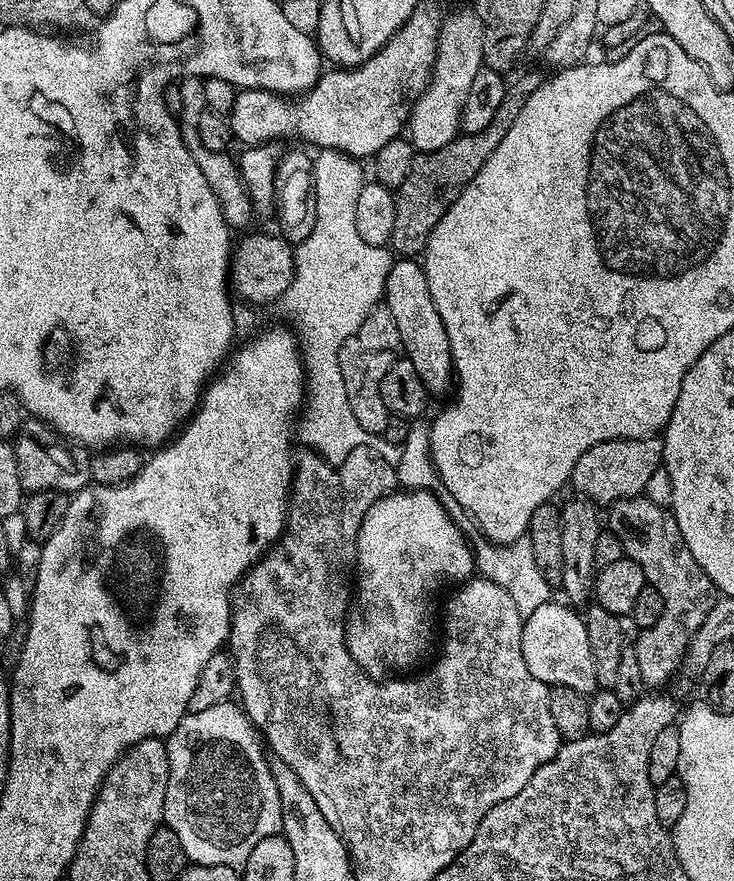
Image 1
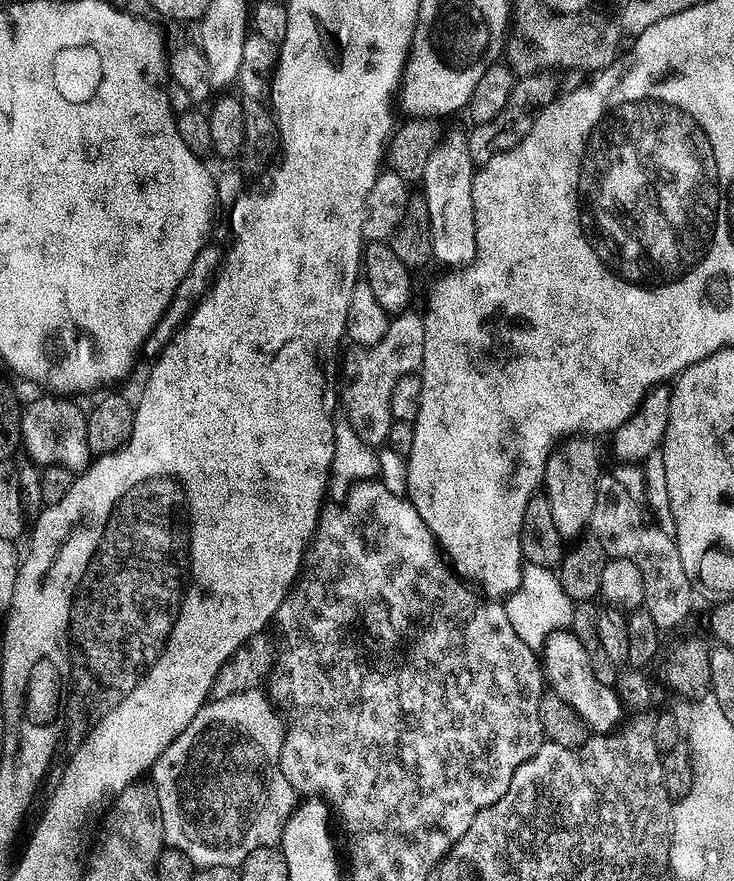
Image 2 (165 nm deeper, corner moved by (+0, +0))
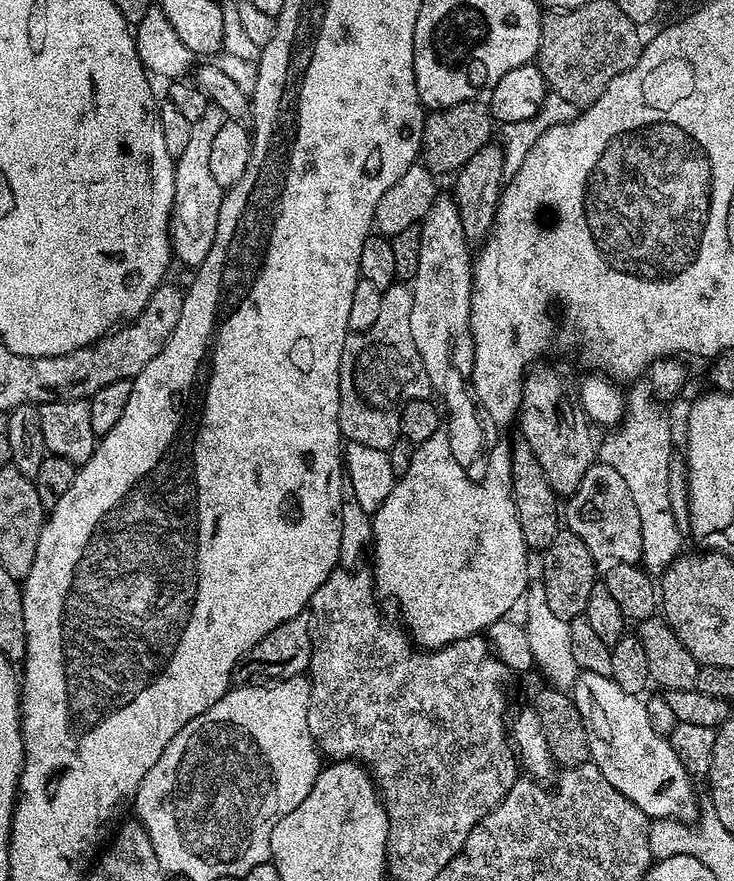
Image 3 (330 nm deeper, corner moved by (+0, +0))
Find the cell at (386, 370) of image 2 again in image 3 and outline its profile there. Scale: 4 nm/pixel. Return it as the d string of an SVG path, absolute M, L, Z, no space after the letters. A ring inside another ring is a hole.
M397 282L391 284L382 291L382 306L378 313L378 319L370 330L365 332L352 332L346 338L344 349L342 350L342 362L340 363L340 401L338 402L338 422L340 423L340 435L345 441L361 444L362 446L374 446L374 450L387 452L390 446L394 446L396 440L401 439L400 435L400 415L406 406L406 402L411 400L427 400L433 395L432 383L426 374L426 366L422 366L422 354L418 354L418 346L414 346L414 338L410 335L410 310L414 310L414 298L411 287L407 283Z

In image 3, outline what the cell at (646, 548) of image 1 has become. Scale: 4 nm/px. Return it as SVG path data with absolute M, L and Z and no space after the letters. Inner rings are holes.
M592 463L582 482L578 482L578 490L567 497L562 508L562 520L567 531L578 534L578 538L586 542L586 550L590 550L596 561L608 564L641 563L642 527L637 507L625 479L613 467Z

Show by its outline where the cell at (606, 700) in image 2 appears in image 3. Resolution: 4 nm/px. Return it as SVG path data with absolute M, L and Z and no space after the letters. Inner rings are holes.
M580 672L571 686L570 695L588 725L588 734L591 737L588 742L588 755L591 763L595 764L602 778L610 782L610 786L630 798L630 802L634 802L653 821L675 818L692 822L697 819L698 807L692 801L693 777L689 776L682 762L678 762L678 754L674 754L671 739L658 735L654 726L650 726L644 700L639 695L622 690L611 676L593 672Z

